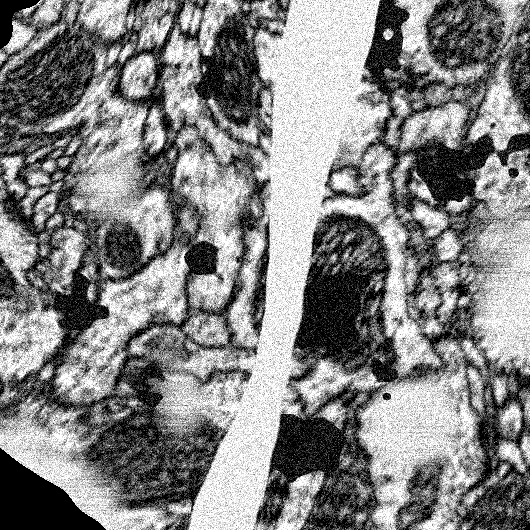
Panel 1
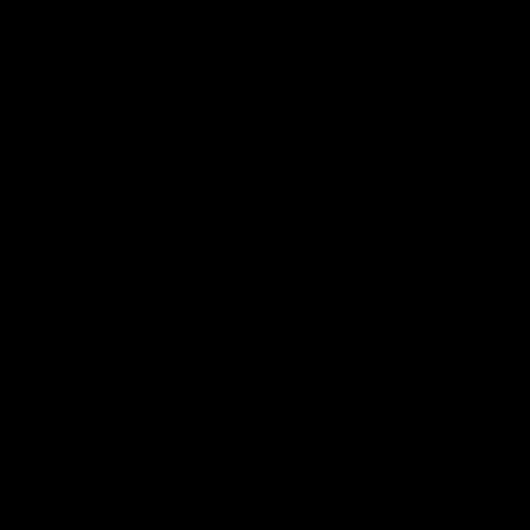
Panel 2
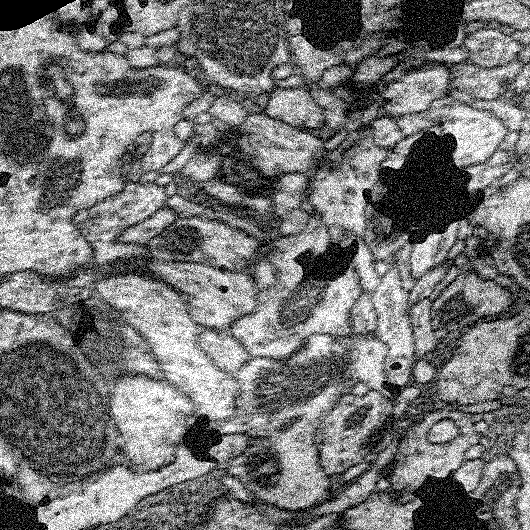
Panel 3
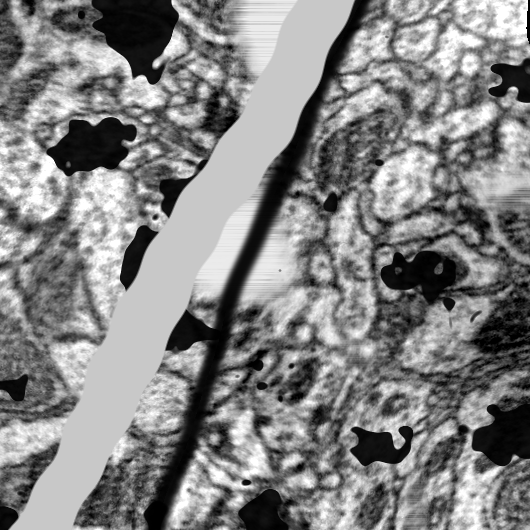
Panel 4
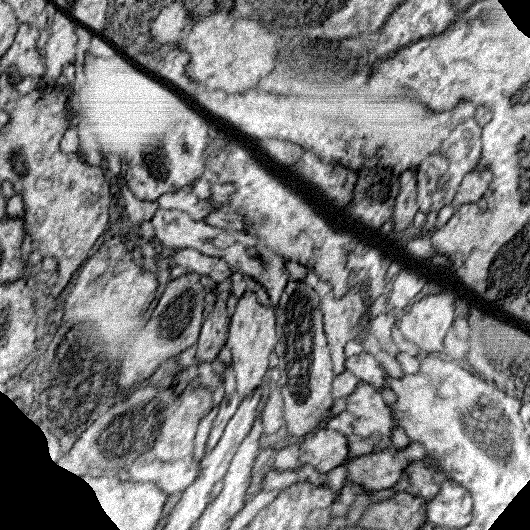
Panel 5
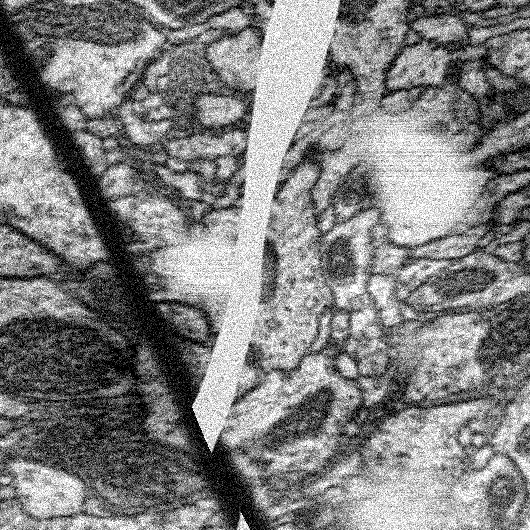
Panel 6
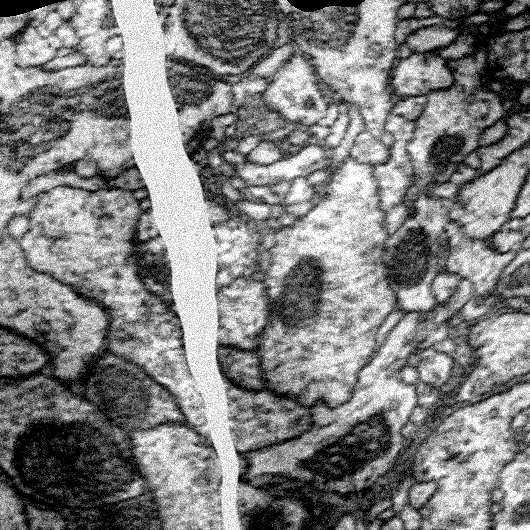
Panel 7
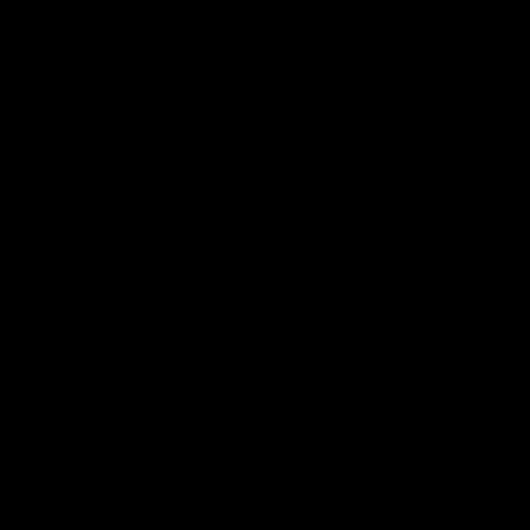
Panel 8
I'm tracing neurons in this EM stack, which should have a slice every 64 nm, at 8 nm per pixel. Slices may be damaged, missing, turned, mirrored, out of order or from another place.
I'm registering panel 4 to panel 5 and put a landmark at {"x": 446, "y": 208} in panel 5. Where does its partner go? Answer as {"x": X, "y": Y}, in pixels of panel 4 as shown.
{"x": 131, "y": 112}

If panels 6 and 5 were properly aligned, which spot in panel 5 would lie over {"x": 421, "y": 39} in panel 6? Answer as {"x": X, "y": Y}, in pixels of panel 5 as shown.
{"x": 392, "y": 441}

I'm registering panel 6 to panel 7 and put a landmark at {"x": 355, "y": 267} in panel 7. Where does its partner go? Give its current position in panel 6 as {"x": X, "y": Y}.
{"x": 296, "y": 258}

